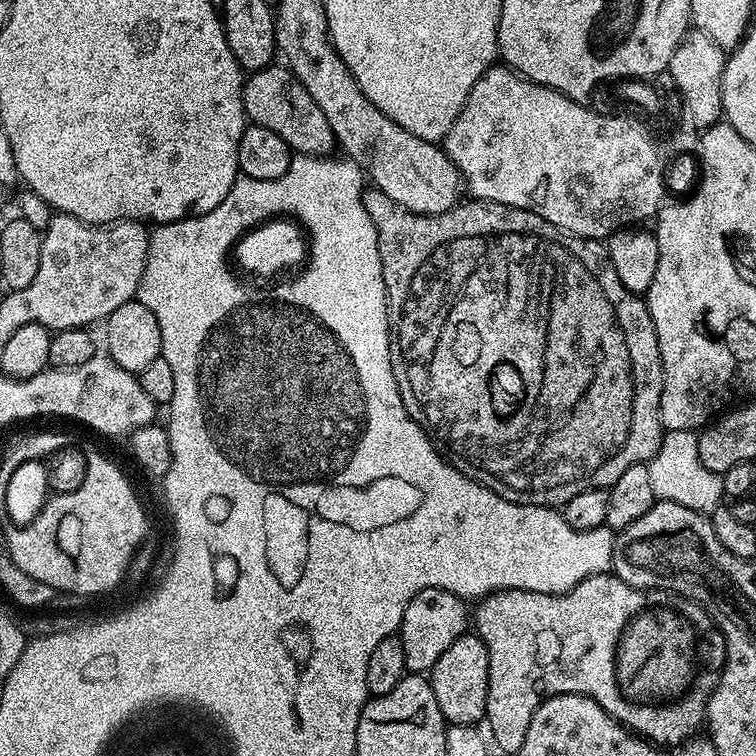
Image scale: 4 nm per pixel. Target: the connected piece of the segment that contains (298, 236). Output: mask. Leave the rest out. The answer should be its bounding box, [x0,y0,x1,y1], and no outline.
[224,208,316,292]

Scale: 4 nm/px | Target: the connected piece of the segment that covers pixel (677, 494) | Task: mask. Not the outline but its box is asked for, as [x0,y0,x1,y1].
[649,431,724,514]

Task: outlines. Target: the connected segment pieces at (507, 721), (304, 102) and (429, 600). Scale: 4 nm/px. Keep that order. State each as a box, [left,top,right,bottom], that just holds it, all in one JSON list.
[[474,574,728,754],[242,62,337,156],[398,588,470,674]]

